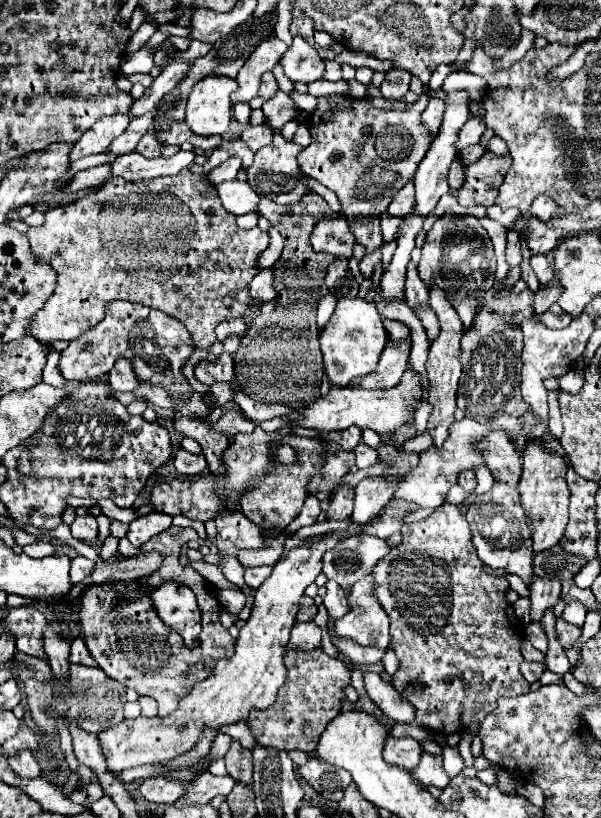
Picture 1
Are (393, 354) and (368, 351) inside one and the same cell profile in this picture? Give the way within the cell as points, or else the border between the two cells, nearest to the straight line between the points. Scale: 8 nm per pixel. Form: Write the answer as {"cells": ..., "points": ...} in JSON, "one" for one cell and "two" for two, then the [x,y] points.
{"cells":"two","points":[[349,386],[349,383],[357,377],[367,376],[376,370],[384,348],[388,345],[389,341]]}

